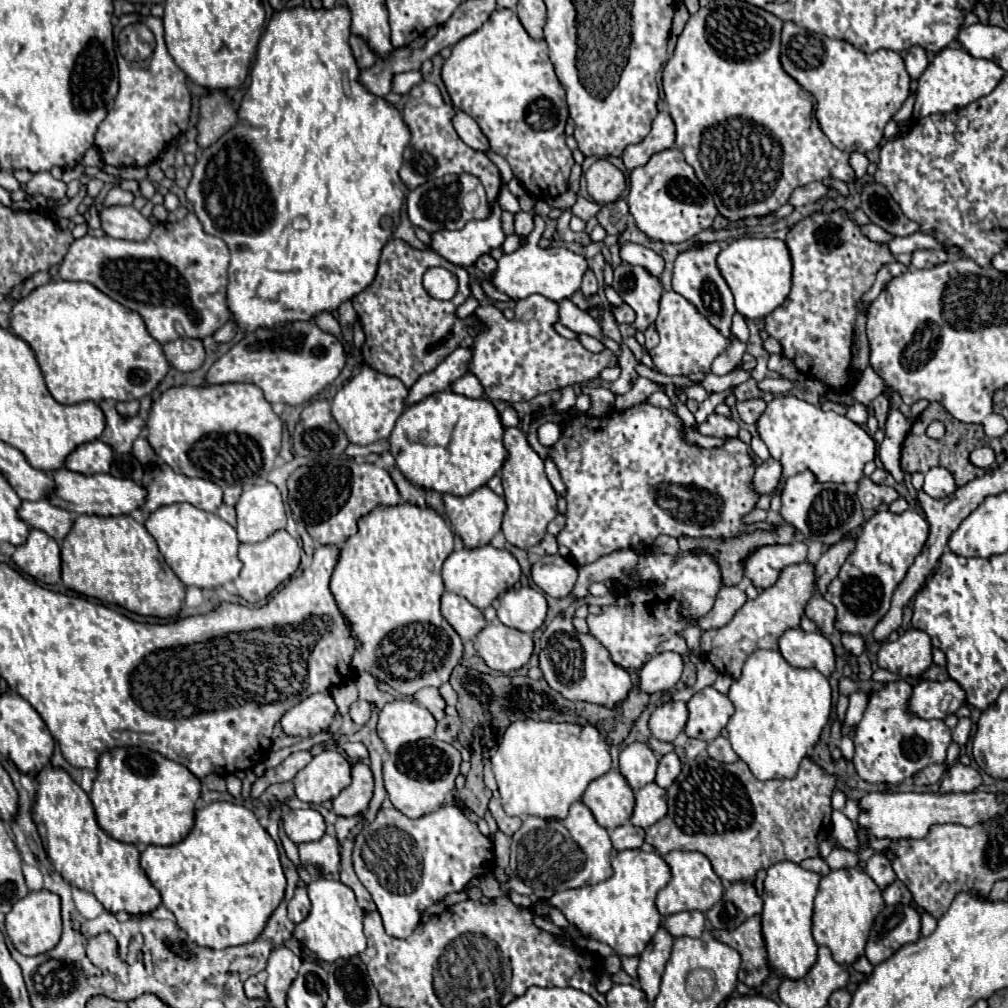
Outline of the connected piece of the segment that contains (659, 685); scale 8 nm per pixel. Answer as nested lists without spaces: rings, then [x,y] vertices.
[[[659,652],[639,672],[641,690],[653,694],[657,690],[671,690],[683,672],[683,656],[679,652]]]

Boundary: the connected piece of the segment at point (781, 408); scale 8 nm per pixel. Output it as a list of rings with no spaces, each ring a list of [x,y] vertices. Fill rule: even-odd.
[[[795,396],[771,400],[757,422],[757,430],[771,456],[783,466],[781,480],[811,470],[821,482],[855,484],[863,478],[863,466],[875,458],[875,440],[859,424],[837,412],[823,412]]]

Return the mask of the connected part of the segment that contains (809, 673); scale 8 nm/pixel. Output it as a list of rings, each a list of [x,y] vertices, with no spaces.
[[[775,650],[753,652],[727,696],[735,706],[735,714],[727,724],[731,746],[757,780],[793,778],[801,760],[819,742],[821,730],[831,716],[831,686],[827,678],[821,672],[813,672],[813,668],[793,668]]]

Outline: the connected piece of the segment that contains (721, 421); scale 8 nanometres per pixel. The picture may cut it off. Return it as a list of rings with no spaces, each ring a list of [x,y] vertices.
[[[711,414],[703,424],[699,424],[699,432],[705,436],[715,436],[715,438],[737,438],[737,422],[729,420],[719,414]]]

